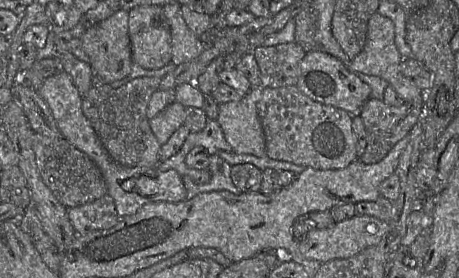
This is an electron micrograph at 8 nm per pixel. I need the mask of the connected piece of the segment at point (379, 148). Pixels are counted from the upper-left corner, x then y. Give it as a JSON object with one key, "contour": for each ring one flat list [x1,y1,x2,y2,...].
{"contour":[[368,99,359,113,366,131,367,145,358,159,365,164,381,161,421,121,423,113,423,102,390,106,383,100]]}

